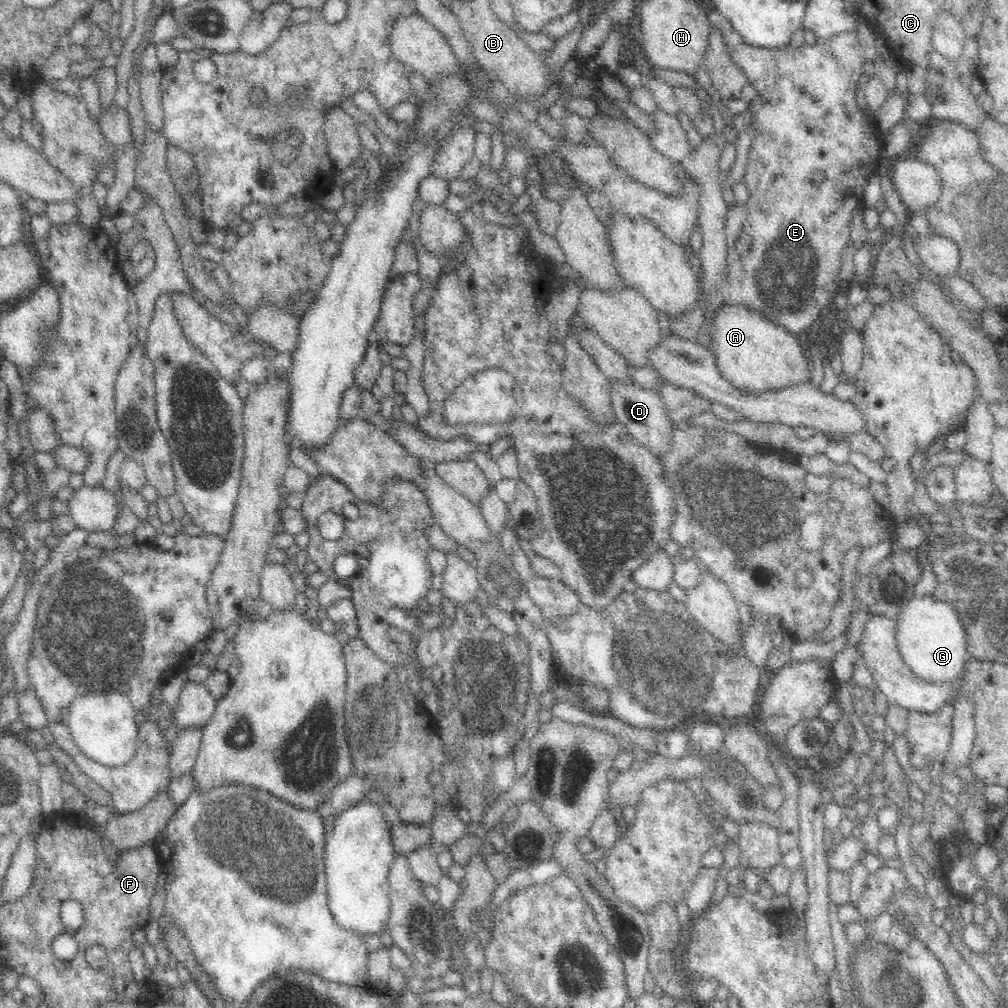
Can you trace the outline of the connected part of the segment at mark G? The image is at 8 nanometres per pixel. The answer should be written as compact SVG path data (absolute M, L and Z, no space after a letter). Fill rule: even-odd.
M913 596L904 603L895 618L895 641L906 668L928 684L956 684L968 659L965 651L965 628L952 604L934 596Z

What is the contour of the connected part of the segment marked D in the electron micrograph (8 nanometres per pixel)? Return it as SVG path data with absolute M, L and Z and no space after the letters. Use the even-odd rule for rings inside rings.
M630 379L609 380L611 402L617 422L622 424L628 433L640 442L652 455L658 456L668 452L668 444L672 442L672 422L664 409L660 397L655 390L643 389Z

